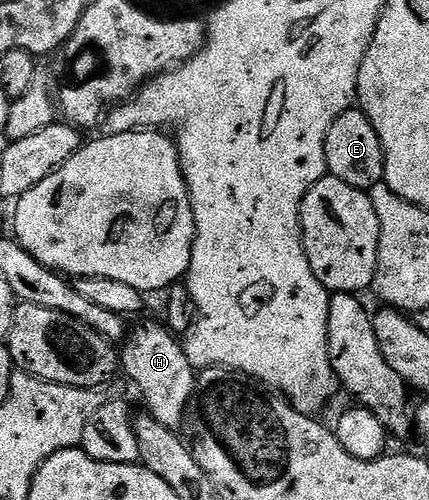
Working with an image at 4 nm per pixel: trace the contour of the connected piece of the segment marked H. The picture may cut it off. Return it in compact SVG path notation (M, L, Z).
M149 320L134 332L132 329L120 349L119 364L145 399L148 415L163 422L163 426L177 430L181 420L183 424L186 419L189 401L193 399L195 370L187 358L184 343L164 323L161 324Z

